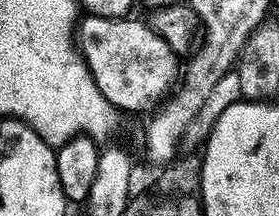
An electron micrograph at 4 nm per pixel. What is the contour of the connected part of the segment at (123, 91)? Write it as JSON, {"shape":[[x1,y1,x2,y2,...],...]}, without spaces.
{"shape":[[82,16,79,21,79,48,99,91,119,111,137,113,140,109,153,111,174,92,179,81,178,54,167,47,167,43,144,20,133,21,129,17,103,19,102,17]]}

